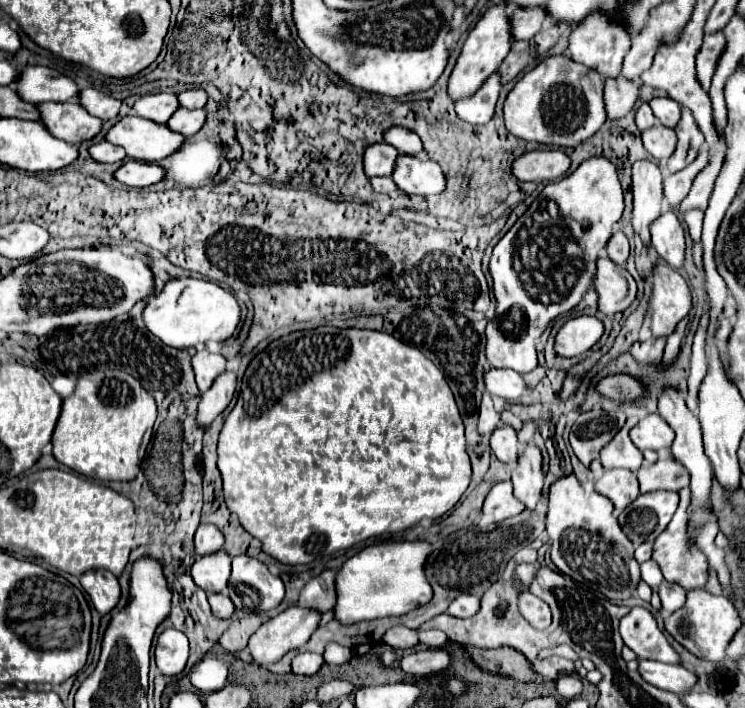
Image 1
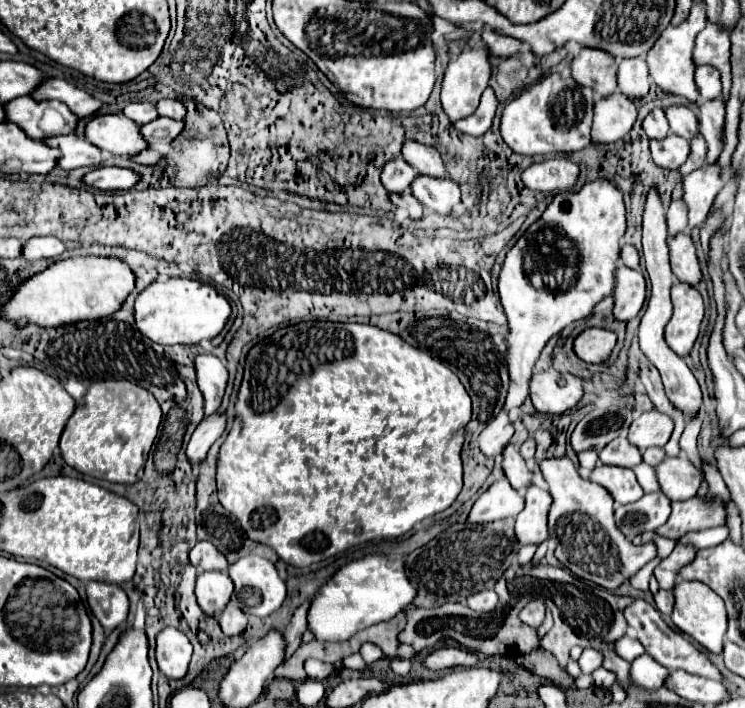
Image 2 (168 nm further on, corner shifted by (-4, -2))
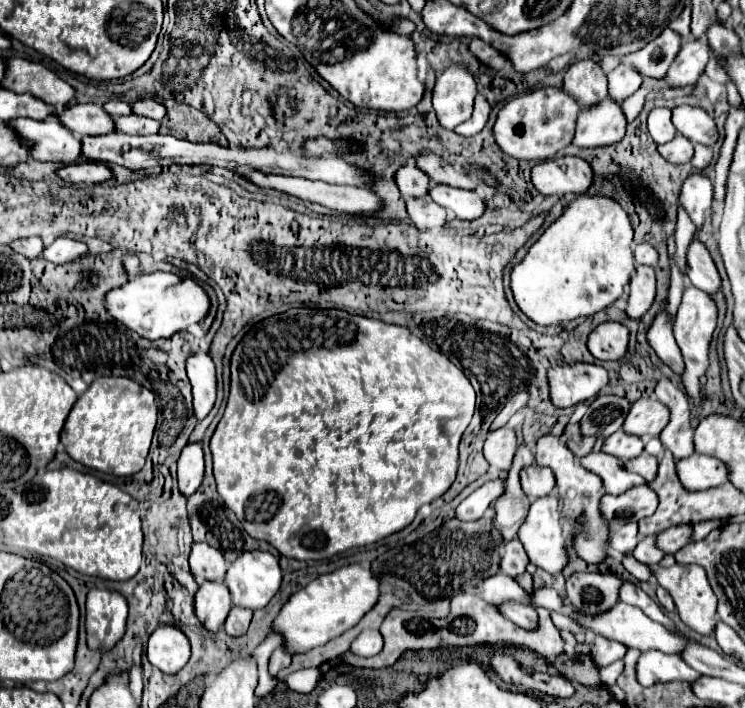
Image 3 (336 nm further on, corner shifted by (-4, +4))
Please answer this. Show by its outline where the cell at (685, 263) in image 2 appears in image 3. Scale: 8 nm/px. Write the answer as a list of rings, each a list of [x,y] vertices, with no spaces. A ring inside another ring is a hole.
[[[693,241],[689,245],[689,253],[687,253],[687,273],[689,273],[689,279],[691,283],[709,293],[709,295],[715,295],[719,289],[721,289],[721,277],[719,277],[719,271],[707,251],[707,247],[699,241]]]

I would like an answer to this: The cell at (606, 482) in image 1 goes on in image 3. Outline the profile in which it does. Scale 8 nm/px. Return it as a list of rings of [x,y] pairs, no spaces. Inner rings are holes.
[[[603,451],[601,453],[589,453],[589,455],[581,457],[579,461],[581,461],[581,465],[585,469],[589,469],[591,473],[595,473],[595,475],[601,477],[603,491],[609,493],[609,495],[621,495],[629,487],[645,483],[645,479],[641,475],[629,473],[623,467],[621,459],[617,459],[613,455],[607,455]]]

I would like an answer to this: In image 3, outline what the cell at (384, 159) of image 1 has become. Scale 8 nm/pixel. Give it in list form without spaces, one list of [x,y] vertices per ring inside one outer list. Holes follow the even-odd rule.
[[[413,163],[403,165],[397,171],[395,179],[397,179],[399,191],[401,191],[403,197],[425,197],[429,193],[429,189],[431,189],[427,175]]]

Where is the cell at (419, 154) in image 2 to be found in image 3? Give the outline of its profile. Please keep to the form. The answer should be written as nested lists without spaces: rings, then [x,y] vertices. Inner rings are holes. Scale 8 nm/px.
[[[427,155],[427,157],[417,157],[417,167],[427,173],[435,183],[439,185],[449,185],[449,187],[457,187],[457,189],[469,189],[475,191],[477,183],[463,175],[463,171],[455,169],[449,163],[443,163],[439,155]]]

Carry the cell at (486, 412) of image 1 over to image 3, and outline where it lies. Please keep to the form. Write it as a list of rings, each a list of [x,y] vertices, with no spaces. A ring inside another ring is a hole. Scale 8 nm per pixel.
[[[501,427],[499,431],[491,431],[485,441],[485,459],[491,467],[497,467],[499,471],[509,471],[515,451],[517,451],[517,439],[515,431]]]

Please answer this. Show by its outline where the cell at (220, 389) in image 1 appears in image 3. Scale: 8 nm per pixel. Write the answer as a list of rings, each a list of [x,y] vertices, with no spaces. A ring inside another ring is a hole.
[[[189,443],[185,445],[181,457],[179,457],[179,469],[177,469],[177,487],[183,497],[191,497],[203,481],[203,451],[201,443]]]

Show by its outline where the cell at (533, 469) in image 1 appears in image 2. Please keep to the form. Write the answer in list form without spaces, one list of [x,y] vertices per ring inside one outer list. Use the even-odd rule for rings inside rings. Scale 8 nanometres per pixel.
[[[529,485],[525,493],[525,509],[517,515],[515,533],[521,545],[535,543],[539,545],[547,539],[547,511],[551,505],[551,495],[537,485]]]

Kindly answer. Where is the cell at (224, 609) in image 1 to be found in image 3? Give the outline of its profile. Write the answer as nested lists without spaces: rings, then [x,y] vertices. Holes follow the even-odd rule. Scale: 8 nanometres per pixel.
[[[233,607],[229,611],[229,617],[225,621],[225,631],[233,637],[241,637],[247,633],[247,627],[251,623],[251,615],[253,611],[243,611],[241,607]]]

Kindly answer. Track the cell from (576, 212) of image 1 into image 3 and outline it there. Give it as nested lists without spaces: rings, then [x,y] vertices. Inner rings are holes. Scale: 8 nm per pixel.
[[[581,195],[565,213],[549,225],[549,229],[531,245],[527,257],[511,271],[511,289],[519,309],[539,325],[565,323],[577,317],[589,317],[613,305],[627,289],[635,273],[633,257],[633,229],[627,213],[613,199],[595,199]]]

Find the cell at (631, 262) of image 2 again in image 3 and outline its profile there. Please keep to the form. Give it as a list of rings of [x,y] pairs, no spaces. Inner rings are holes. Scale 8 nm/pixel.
[[[641,243],[635,247],[635,259],[639,265],[657,265],[657,259],[659,259],[659,253],[655,247],[651,247],[649,243]]]

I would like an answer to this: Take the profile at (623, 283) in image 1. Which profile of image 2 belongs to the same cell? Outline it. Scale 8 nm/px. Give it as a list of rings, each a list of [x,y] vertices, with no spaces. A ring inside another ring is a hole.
[[[623,263],[615,269],[615,307],[613,315],[619,321],[629,321],[637,317],[645,301],[645,279],[641,271],[633,271]]]

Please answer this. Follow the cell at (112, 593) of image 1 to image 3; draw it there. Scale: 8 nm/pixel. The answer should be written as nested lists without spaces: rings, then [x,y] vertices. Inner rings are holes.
[[[91,589],[85,605],[87,647],[91,651],[111,651],[125,635],[127,601],[109,589]]]

